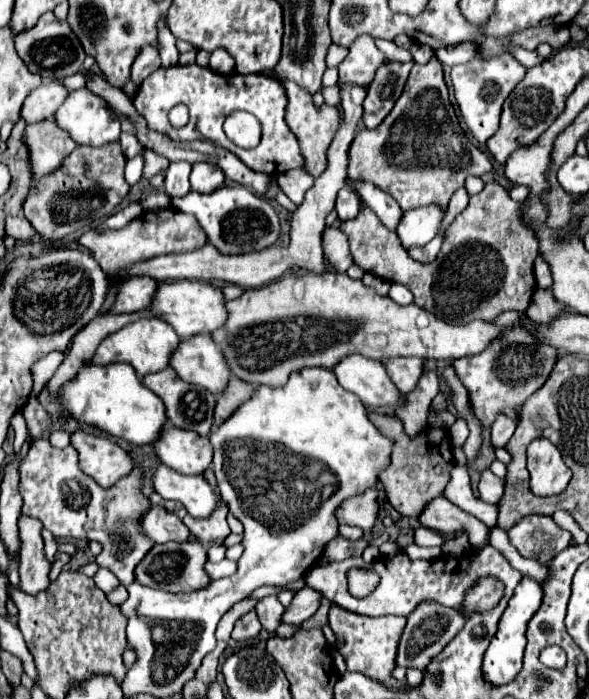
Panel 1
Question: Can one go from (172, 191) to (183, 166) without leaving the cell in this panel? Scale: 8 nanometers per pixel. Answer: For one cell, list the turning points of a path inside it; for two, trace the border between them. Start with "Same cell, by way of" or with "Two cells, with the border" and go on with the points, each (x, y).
Same cell, by way of (171, 191), (171, 176)

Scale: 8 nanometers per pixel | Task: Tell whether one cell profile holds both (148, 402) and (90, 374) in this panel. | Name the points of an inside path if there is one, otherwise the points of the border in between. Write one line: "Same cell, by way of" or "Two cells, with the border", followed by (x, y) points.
Same cell, by way of (117, 395)

